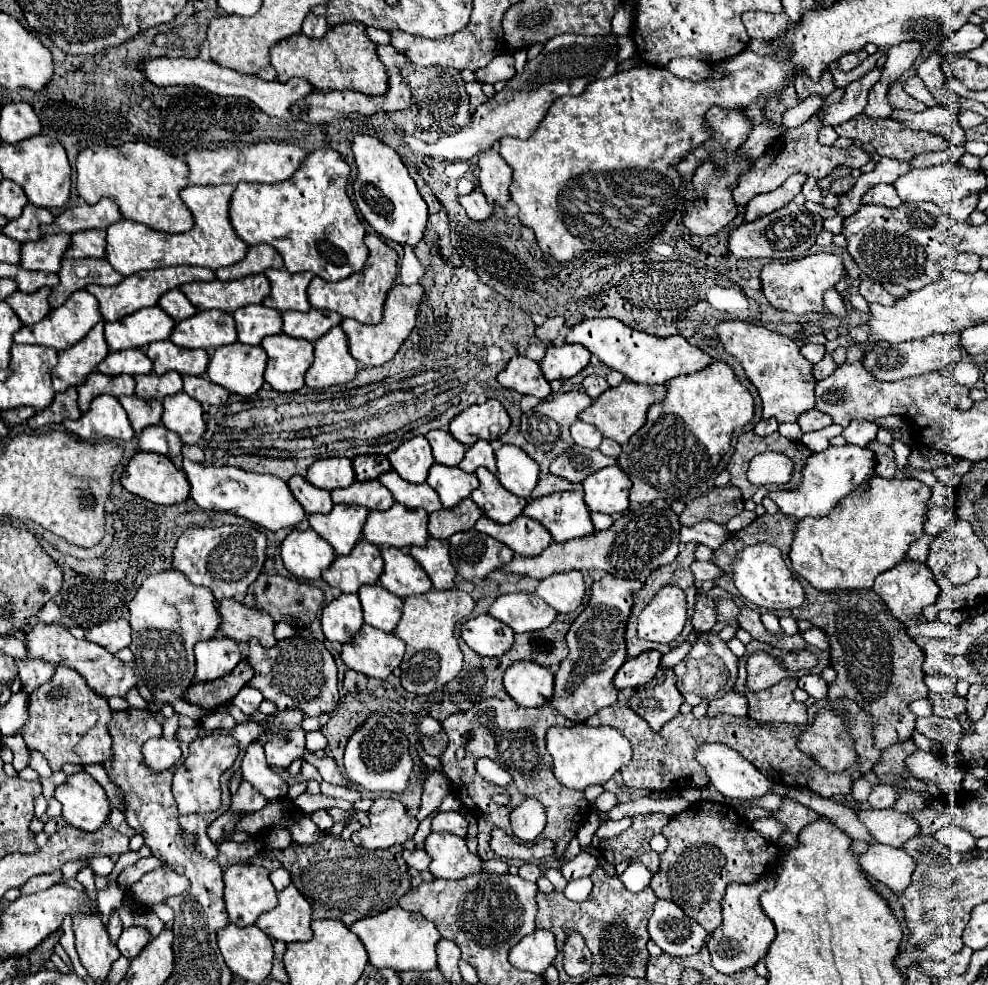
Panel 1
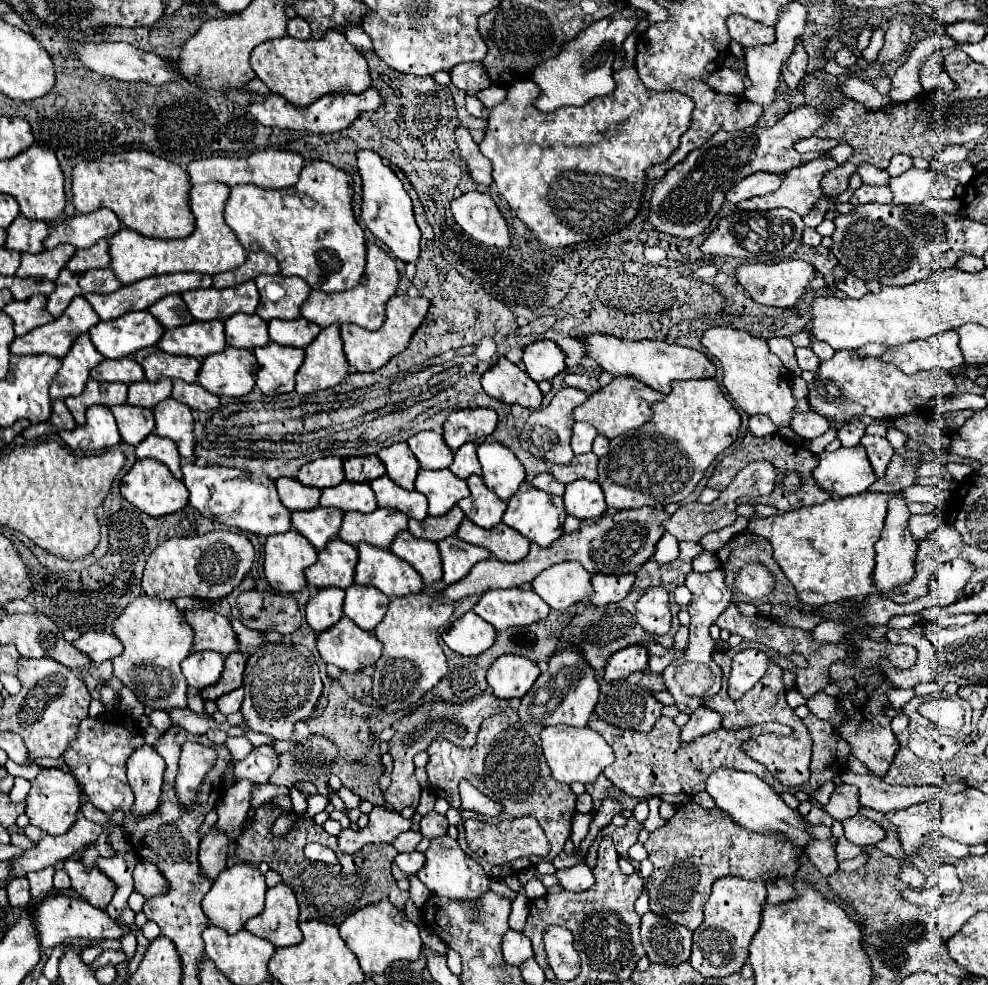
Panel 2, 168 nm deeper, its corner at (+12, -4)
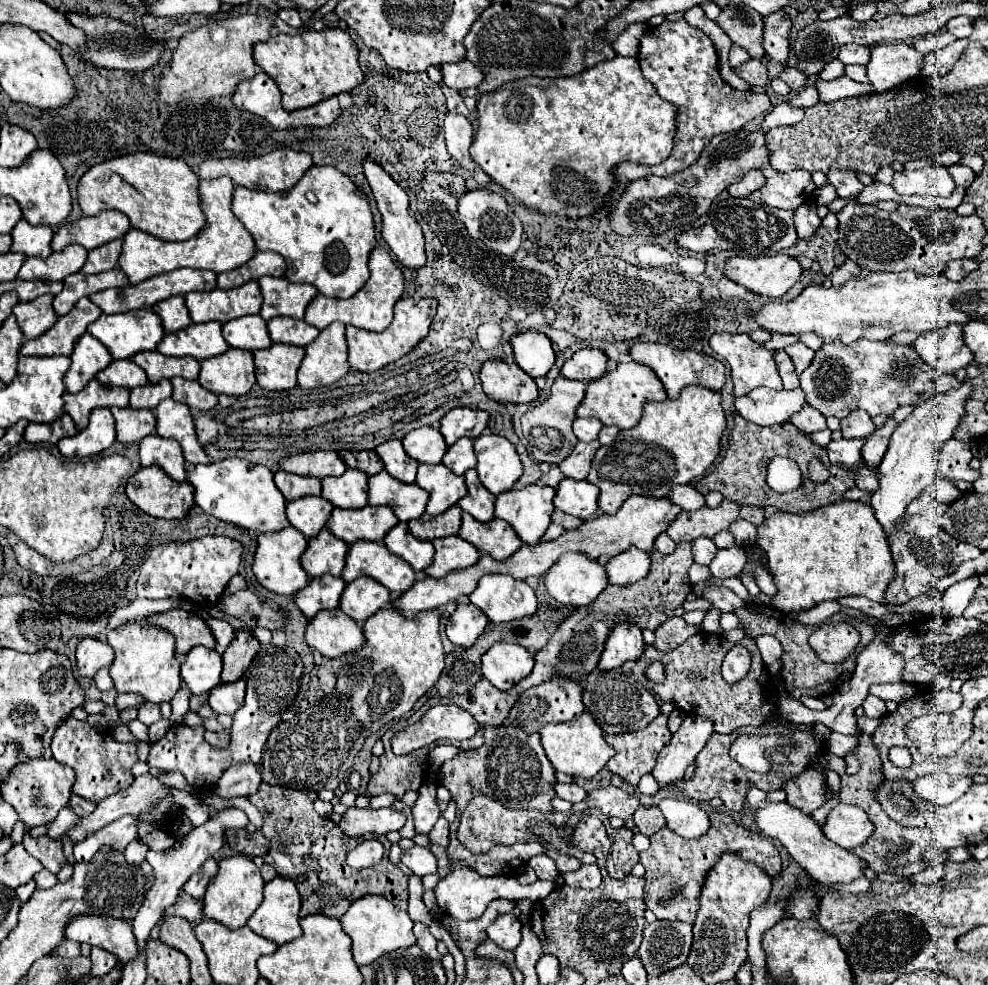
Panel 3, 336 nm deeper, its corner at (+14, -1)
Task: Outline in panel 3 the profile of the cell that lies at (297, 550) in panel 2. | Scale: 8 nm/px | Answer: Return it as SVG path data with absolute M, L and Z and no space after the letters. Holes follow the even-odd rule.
M288 526L280 532L260 534L256 556L254 556L254 566L252 566L258 582L266 590L276 592L276 594L296 594L296 592L300 592L308 584L308 574L300 566L300 556L306 550L306 546L308 546L306 536L292 526Z

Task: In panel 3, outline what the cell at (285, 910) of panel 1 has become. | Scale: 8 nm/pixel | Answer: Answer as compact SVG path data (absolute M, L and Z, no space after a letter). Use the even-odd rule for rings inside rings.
M276 876L264 886L264 900L260 908L250 916L248 926L258 936L282 946L302 936L298 912L300 896L296 884L288 878Z

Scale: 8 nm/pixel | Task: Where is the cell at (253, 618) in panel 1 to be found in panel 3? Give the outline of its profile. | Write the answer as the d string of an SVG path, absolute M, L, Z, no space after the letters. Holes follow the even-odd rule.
M168 610L162 614L152 614L148 620L170 634L176 636L176 652L178 654L188 654L190 648L202 644L206 648L216 648L216 638L206 624L204 618L200 618L196 612L186 612L186 610Z

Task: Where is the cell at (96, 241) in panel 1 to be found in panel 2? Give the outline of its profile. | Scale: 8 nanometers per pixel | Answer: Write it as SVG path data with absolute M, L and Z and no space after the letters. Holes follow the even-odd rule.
M108 239L98 241L92 249L78 249L76 255L70 259L68 269L72 273L84 273L92 269L102 269L110 265L110 253L108 253Z

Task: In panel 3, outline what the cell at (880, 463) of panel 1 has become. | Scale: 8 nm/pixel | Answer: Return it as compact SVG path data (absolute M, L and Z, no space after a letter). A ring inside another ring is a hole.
M888 418L884 426L876 428L874 434L870 434L866 438L866 444L862 446L862 458L870 468L874 468L874 466L878 466L878 462L882 462L882 454L886 452L886 442L890 440L890 434L894 430L896 430L896 422L892 418Z

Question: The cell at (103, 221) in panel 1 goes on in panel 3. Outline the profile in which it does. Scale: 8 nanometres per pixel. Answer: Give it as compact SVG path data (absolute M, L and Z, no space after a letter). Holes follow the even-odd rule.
M102 210L96 216L82 216L76 222L62 224L52 238L52 250L60 252L68 244L80 244L86 250L98 248L110 240L122 238L130 230L130 220L118 210Z

